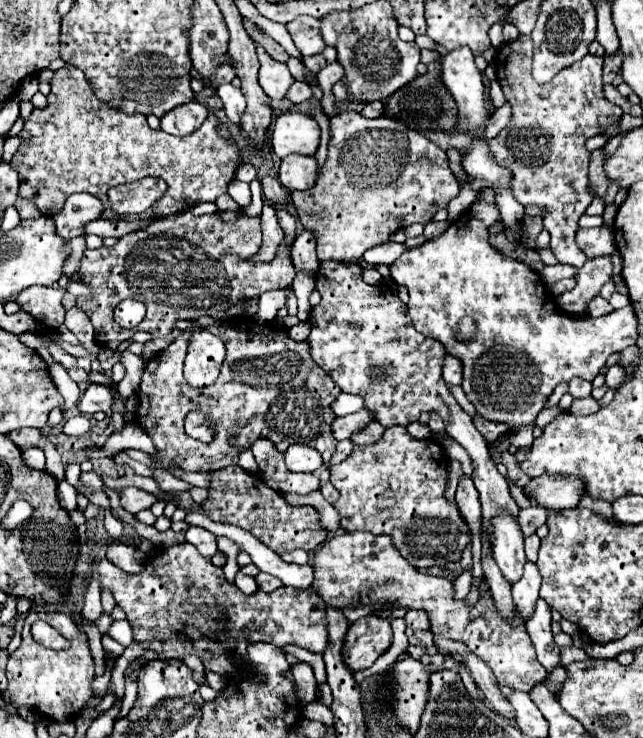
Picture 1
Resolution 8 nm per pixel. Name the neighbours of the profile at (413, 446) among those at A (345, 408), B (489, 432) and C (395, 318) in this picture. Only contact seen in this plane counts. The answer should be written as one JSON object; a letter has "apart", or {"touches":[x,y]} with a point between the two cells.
{"A":"apart","B":"apart","C":{"touches":[397,425]}}

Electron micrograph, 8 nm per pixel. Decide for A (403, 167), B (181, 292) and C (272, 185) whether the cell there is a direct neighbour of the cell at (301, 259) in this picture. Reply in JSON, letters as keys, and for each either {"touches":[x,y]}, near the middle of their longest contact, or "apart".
{"A":{"touches":[315,243]},"B":{"touches":[291,258]},"C":"apart"}

